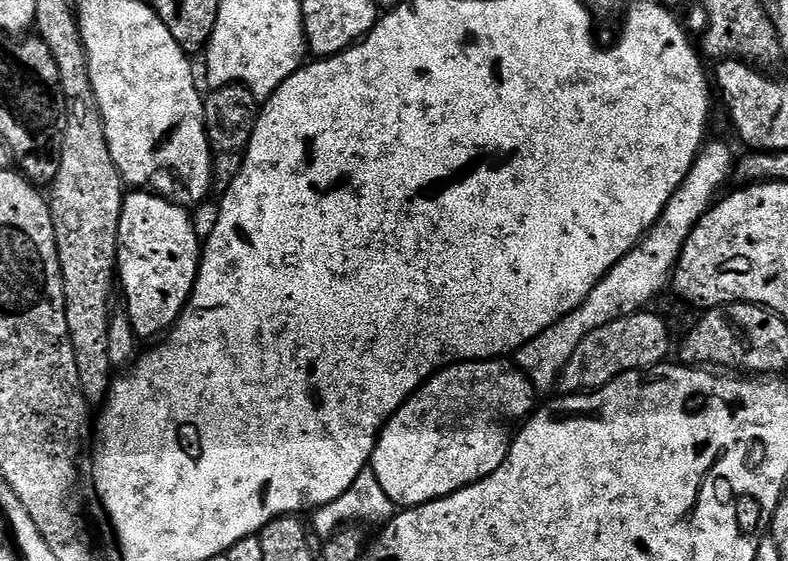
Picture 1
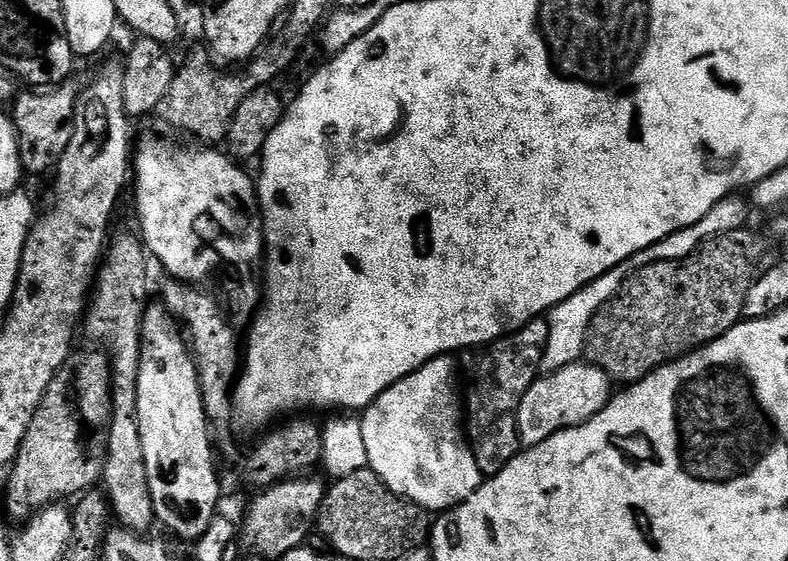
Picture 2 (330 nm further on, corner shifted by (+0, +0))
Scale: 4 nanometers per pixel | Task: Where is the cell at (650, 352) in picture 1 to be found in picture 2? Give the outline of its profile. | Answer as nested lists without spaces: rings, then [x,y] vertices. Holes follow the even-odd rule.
[[[577,362],[557,372],[541,375],[530,386],[530,390],[526,390],[522,406],[518,406],[521,445],[541,444],[562,430],[585,424],[608,405],[613,395],[613,381],[596,364]]]

